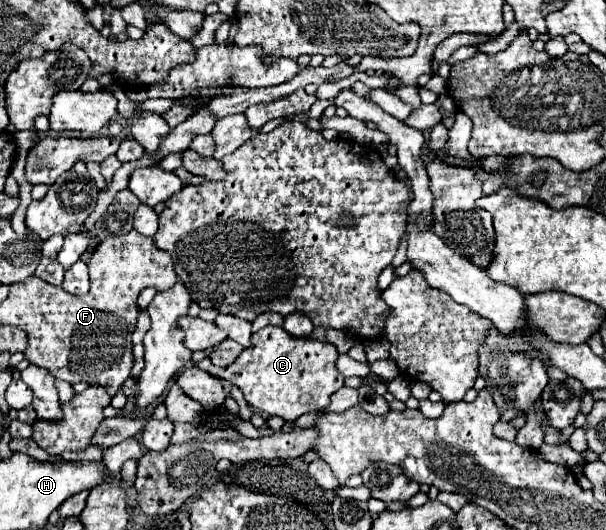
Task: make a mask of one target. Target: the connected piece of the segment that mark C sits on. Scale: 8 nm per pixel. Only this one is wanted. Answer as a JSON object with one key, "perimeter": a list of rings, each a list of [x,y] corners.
{"perimeter":[[[266,326],[252,334],[252,346],[246,348],[232,366],[217,367],[209,357],[196,365],[238,386],[252,408],[294,422],[302,414],[324,410],[330,404],[330,396],[344,386],[344,376],[336,370],[336,358],[338,352],[332,344],[316,342],[312,338],[292,338],[284,328]]]}

